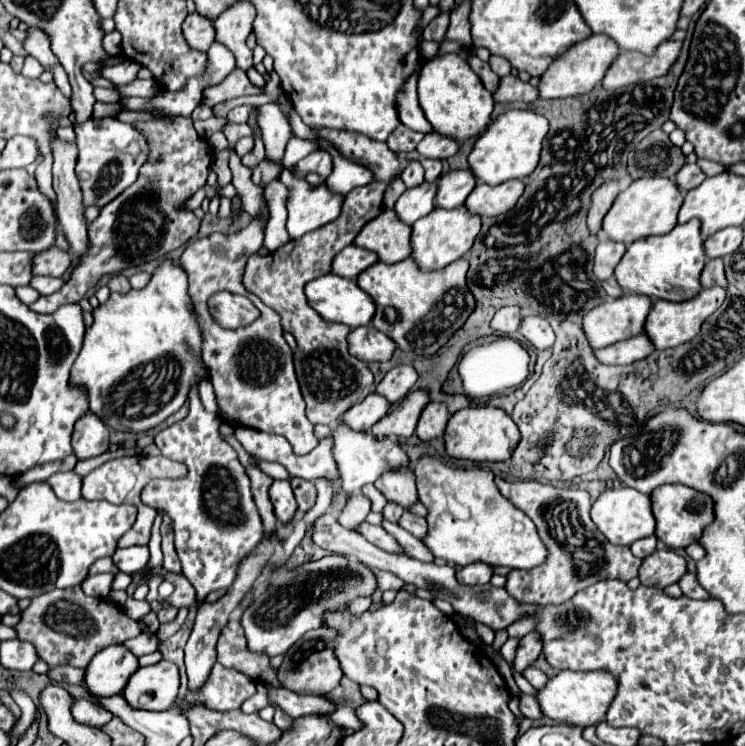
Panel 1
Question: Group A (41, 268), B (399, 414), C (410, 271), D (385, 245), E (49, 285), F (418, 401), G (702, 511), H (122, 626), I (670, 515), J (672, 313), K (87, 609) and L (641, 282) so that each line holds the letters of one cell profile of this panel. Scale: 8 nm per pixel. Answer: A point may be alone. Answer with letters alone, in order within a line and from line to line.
A
B F
C
D
E
G I
H K
J
L

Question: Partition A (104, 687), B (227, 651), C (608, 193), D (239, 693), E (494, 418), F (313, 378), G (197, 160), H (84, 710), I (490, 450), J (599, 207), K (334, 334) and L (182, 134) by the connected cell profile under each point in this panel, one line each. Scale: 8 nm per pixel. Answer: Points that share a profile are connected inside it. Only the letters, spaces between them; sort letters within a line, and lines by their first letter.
A
B
C J
D
E I
F K
G L
H

